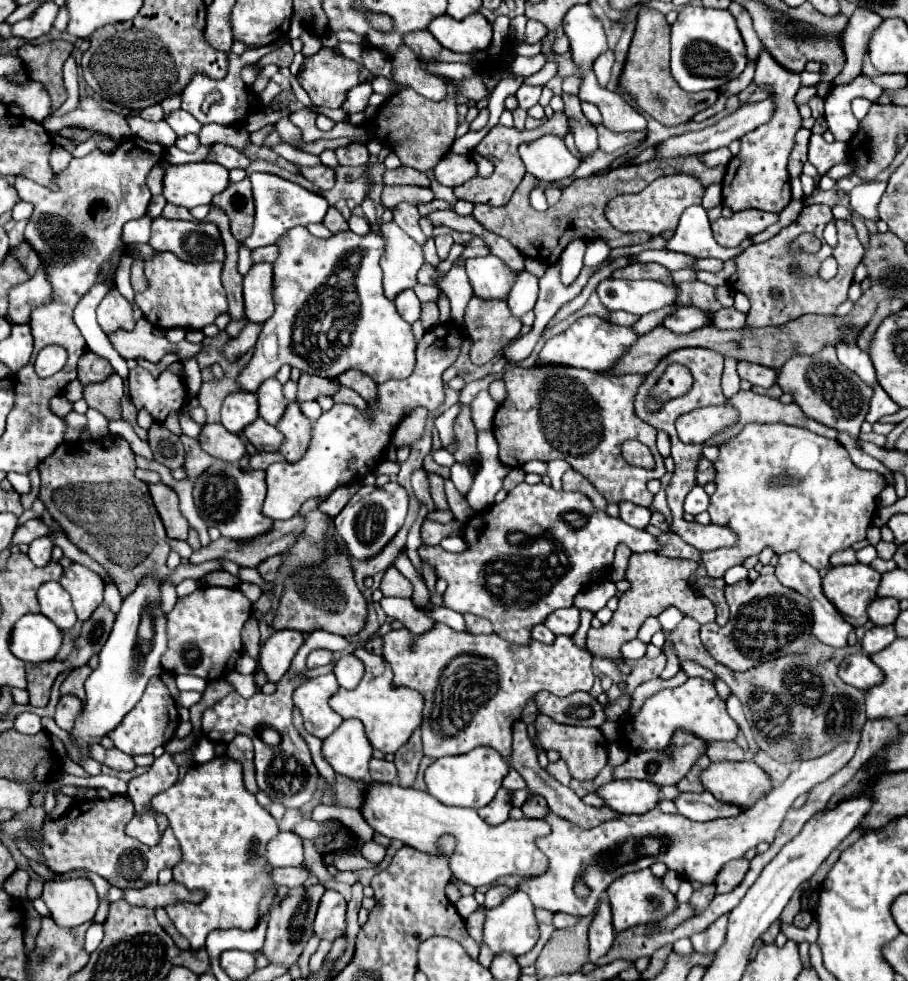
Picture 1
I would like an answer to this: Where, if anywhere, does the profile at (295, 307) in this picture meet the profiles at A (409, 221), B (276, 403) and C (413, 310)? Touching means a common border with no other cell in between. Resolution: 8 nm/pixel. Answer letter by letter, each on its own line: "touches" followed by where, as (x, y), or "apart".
A: apart
B: touches (263, 382)
C: touches (400, 314)

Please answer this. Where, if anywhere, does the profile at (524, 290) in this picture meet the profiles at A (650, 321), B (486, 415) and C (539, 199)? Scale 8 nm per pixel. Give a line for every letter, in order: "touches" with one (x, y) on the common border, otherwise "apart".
A: apart
B: apart
C: apart

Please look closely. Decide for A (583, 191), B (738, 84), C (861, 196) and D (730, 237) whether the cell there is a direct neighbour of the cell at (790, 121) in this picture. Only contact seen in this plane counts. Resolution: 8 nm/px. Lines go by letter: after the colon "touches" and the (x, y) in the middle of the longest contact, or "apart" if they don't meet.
A: touches (723, 175)
B: touches (754, 72)
C: apart
D: touches (757, 209)

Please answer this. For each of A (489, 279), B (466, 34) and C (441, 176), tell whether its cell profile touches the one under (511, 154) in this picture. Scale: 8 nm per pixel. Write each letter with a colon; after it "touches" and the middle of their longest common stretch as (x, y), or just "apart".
A: apart
B: apart
C: touches (464, 182)

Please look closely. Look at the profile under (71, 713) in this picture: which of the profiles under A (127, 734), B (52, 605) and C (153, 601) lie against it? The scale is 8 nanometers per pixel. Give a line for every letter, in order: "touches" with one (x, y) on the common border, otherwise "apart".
A: apart
B: apart
C: touches (77, 717)

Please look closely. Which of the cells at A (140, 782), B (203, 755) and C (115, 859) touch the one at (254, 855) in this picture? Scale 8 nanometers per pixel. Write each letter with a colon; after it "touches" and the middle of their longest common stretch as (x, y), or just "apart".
A: touches (160, 792)
B: touches (204, 762)
C: touches (179, 846)

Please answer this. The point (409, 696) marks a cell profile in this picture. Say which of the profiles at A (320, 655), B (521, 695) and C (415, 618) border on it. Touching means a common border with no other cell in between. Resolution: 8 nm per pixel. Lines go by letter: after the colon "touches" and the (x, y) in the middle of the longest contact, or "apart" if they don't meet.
A: apart
B: touches (408, 687)
C: apart

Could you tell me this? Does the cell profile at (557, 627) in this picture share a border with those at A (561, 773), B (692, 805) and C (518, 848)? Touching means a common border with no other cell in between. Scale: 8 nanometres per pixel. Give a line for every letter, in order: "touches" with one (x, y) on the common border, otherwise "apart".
A: apart
B: apart
C: apart

